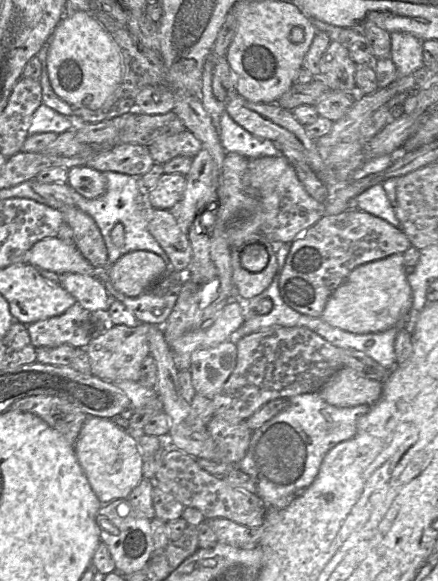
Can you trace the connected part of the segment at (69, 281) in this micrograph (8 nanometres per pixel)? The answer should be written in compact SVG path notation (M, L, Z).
M62 273L59 275L61 285L84 309L108 311L113 298L107 291L104 282L97 276L80 273Z

